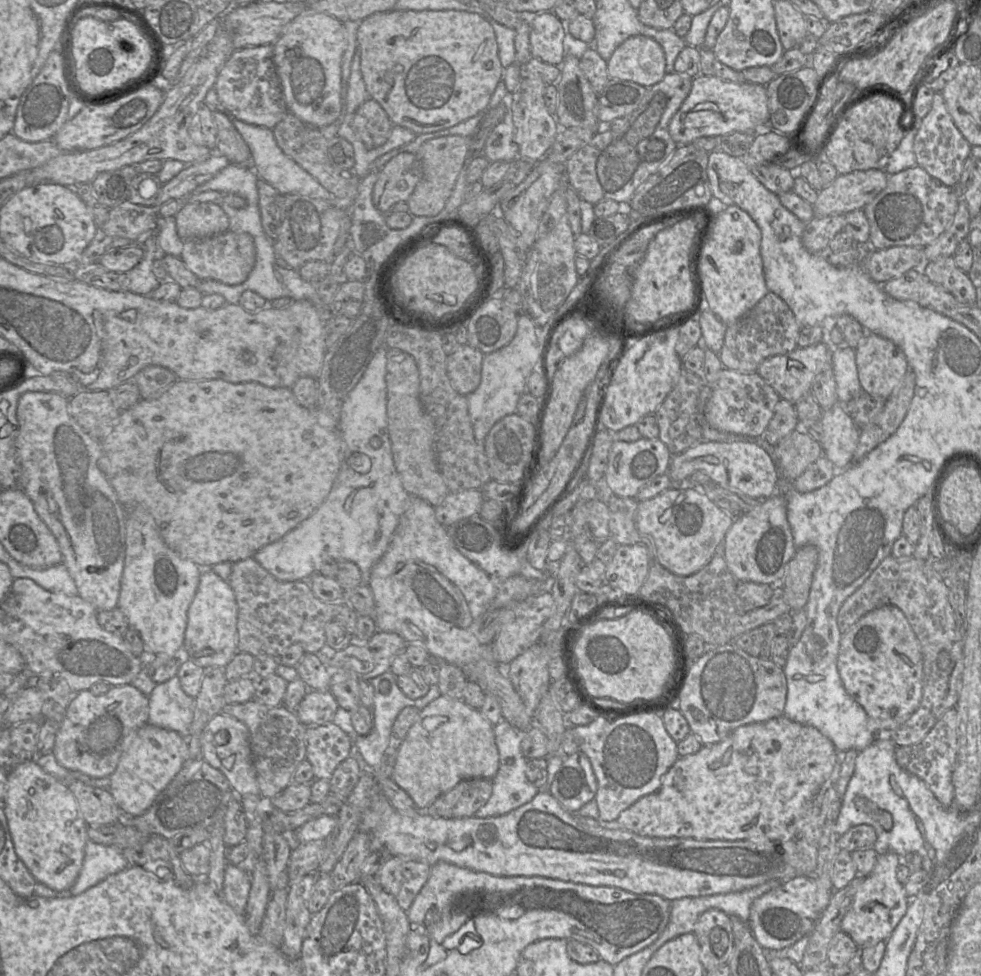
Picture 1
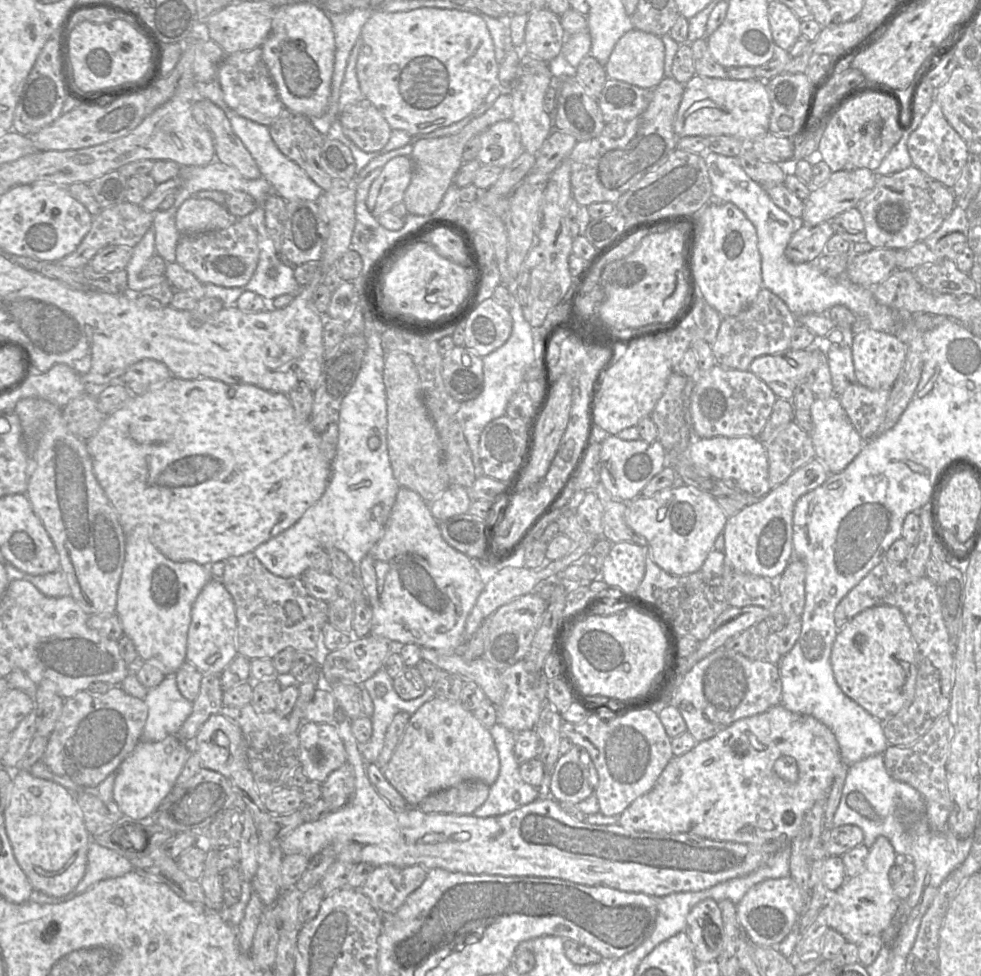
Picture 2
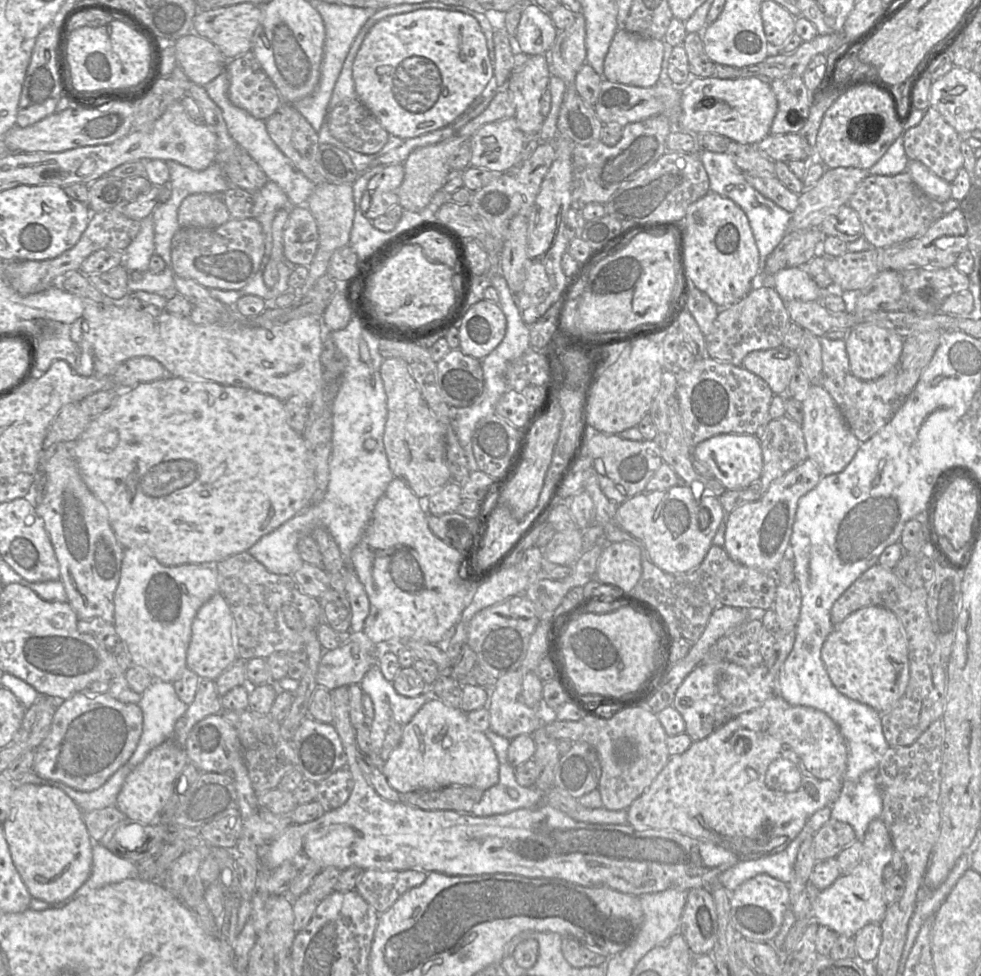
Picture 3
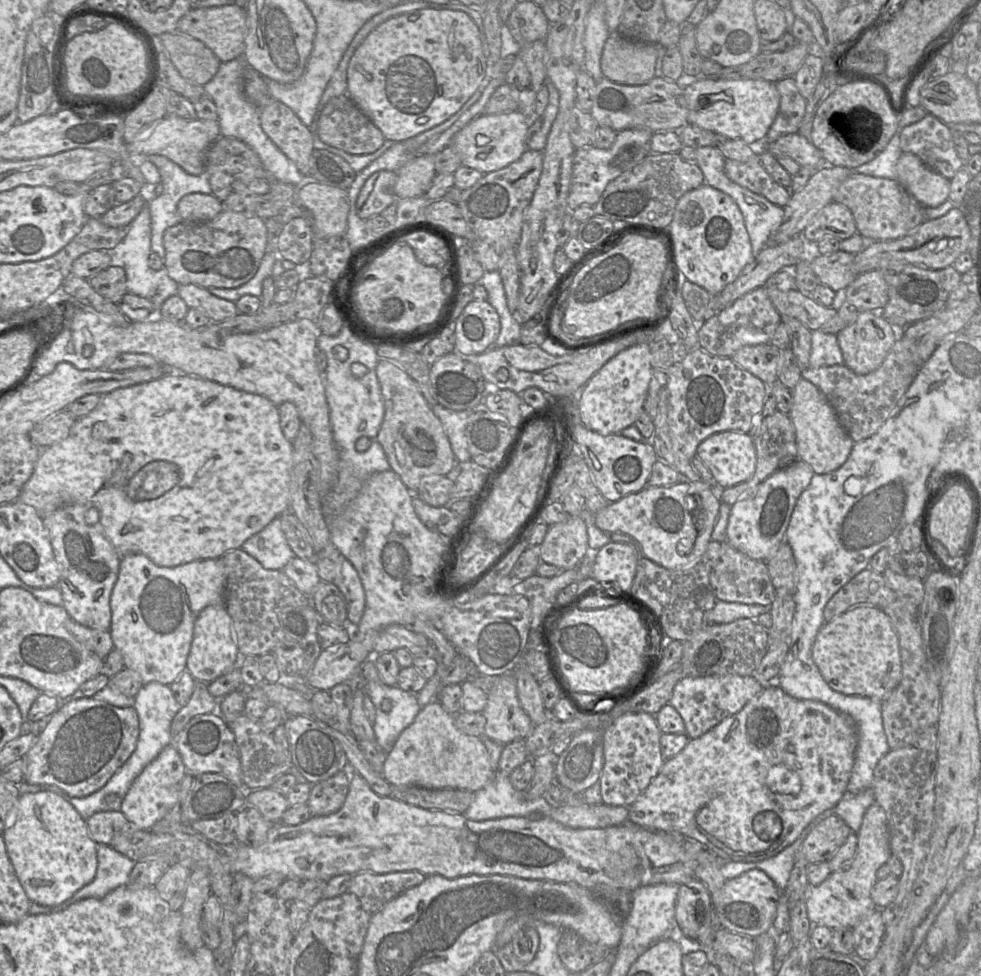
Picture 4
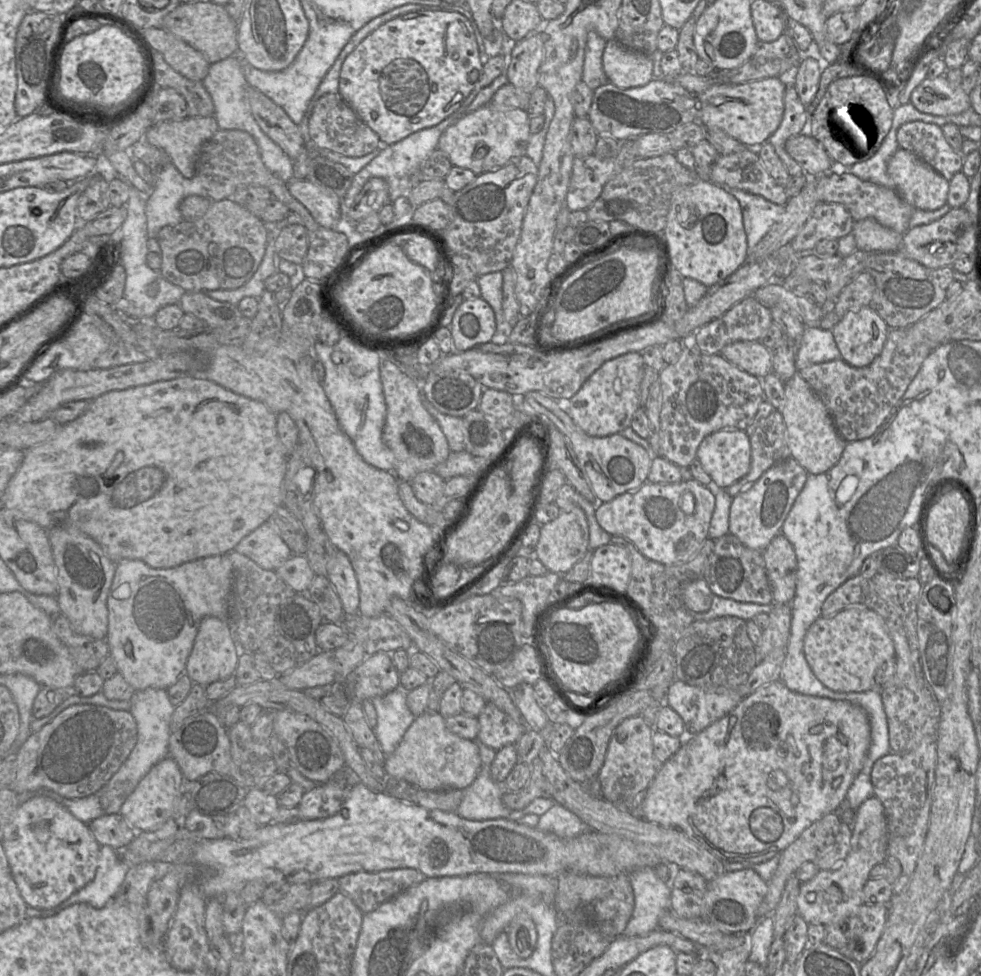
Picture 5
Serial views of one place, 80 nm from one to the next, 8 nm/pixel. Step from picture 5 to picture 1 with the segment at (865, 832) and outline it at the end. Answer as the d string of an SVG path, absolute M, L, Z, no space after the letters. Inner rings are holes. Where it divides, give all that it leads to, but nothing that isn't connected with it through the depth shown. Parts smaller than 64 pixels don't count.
M896 853L879 854L873 870L865 876L863 883L857 889L850 909L841 921L841 931L849 935L859 948L887 941L907 911L908 896L904 885L896 877L898 865Z

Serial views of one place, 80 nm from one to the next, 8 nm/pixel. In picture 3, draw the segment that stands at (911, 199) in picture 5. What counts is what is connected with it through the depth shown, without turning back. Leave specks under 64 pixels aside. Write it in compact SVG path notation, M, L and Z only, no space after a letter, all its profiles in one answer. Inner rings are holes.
M909 160L906 171L915 185L931 199L944 203L951 198L951 183L935 175L923 163Z

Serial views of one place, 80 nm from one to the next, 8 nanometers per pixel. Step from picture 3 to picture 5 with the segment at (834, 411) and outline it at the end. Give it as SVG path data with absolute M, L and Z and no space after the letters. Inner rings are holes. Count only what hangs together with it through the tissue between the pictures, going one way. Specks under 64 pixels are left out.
M796 372L784 383L785 401L777 408L784 419L787 442L791 457L808 474L822 474L830 470L840 460L847 441L837 431L833 419L810 385Z

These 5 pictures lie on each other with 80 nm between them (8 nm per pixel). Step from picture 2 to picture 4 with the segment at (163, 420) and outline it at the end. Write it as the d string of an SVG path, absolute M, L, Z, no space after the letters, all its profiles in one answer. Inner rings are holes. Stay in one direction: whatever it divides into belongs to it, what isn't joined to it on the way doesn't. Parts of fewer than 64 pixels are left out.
M172 372L155 380L101 395L97 407L89 414L77 418L66 438L41 448L35 469L16 500L35 508L42 518L68 504L79 504L87 509L96 508L103 532L121 558L143 554L159 566L178 566L193 561L218 559L229 551L241 548L247 539L289 509L292 452L292 442L284 437L280 426L278 406L268 398L197 376Z

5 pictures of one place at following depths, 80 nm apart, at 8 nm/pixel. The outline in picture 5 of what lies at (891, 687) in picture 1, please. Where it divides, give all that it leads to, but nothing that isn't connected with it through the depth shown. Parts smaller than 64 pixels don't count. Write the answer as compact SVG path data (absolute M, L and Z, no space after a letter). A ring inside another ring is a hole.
M863 604L849 605L832 617L819 617L804 637L803 651L817 679L836 692L880 692L896 670L895 648L887 626L879 614Z

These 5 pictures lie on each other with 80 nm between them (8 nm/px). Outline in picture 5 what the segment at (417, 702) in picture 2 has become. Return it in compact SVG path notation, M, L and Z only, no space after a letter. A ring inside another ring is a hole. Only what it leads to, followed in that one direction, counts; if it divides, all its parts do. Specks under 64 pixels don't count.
M398 687L384 696L371 699L377 713L375 736L383 753L388 756L398 746L415 719L406 703L406 692Z

